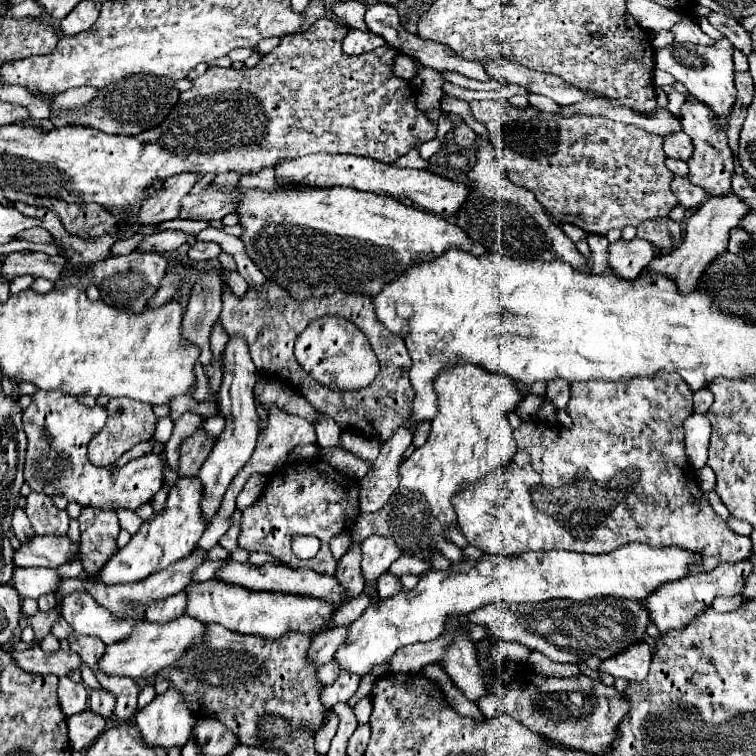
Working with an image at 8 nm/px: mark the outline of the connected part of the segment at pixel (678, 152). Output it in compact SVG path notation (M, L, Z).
M675 133L675 135L667 135L665 141L663 141L663 149L665 149L665 155L667 157L673 157L673 159L681 159L681 161L687 161L691 157L691 137L687 133Z

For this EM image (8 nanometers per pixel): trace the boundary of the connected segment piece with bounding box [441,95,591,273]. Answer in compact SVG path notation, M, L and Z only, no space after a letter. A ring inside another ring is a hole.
M445 95L441 101L441 109L443 111L455 111L457 115L461 115L467 125L479 135L479 143L477 143L477 163L473 165L471 171L467 171L467 183L469 183L469 195L463 203L463 207L459 209L459 213L455 213L455 223L457 227L461 227L475 243L481 243L487 251L499 251L507 257L513 259L559 259L565 261L569 265L573 265L579 271L589 273L589 265L587 261L579 255L579 251L575 249L575 243L563 233L563 229L551 221L551 217L543 211L543 205L535 199L535 195L531 195L531 191L511 183L511 179L507 179L507 171L503 171L503 167L499 167L499 161L493 155L493 147L487 135L487 129L475 121L469 115L469 107L465 101L457 99L457 97L449 97Z

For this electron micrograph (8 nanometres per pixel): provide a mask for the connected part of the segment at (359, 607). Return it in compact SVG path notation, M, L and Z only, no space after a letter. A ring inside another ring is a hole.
M365 589L359 597L343 603L339 607L339 611L335 613L335 627L349 627L349 623L355 621L355 619L359 619L359 615L371 605L369 601L371 601L371 595Z

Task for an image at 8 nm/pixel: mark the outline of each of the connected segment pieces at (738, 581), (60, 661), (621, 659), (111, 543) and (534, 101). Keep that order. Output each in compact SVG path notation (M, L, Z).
M743 559L739 563L719 563L719 567L715 567L709 573L687 575L687 579L679 579L675 583L665 583L663 587L655 589L653 595L643 601L643 605L649 609L651 619L661 633L667 633L673 629L683 629L683 627L687 627L687 623L691 619L695 619L707 607L711 607L711 601L715 597L719 597L719 595L723 595L723 597L741 595L745 581L747 581L751 571L753 571L751 559Z
M35 645L33 649L21 651L21 653L13 653L15 663L29 673L53 673L57 677L69 675L71 671L79 671L83 661L79 655L75 655L75 651L55 651L55 653L45 653L39 645Z
M637 643L627 651L605 659L597 669L605 675L613 675L615 679L623 677L627 681L643 681L649 673L651 649L647 643Z
M89 509L89 513L79 515L81 525L81 563L89 575L97 573L103 563L117 551L115 539L121 531L115 513L99 513L99 509Z
M529 94L528 97L529 102L541 111L549 113L559 113L561 111L562 106L547 97L535 94Z

